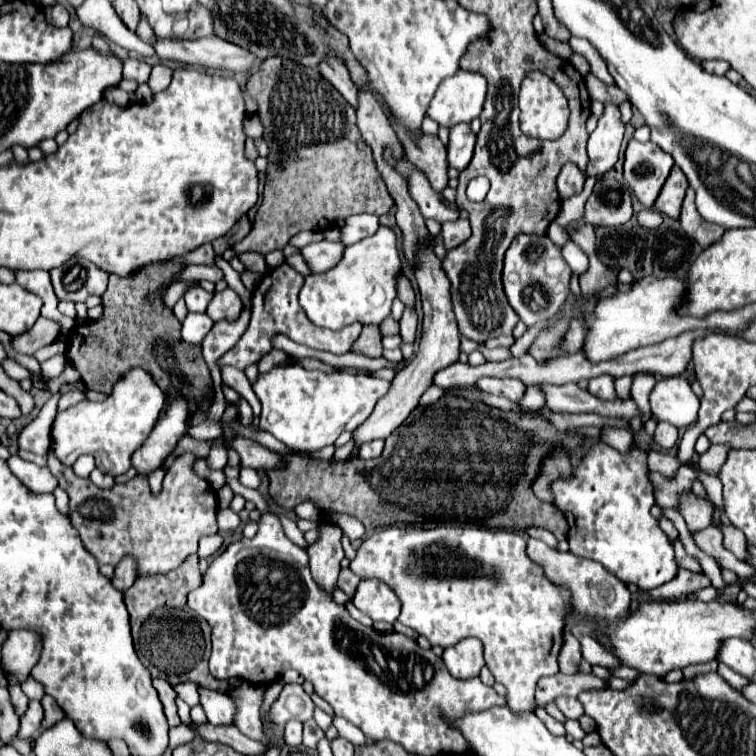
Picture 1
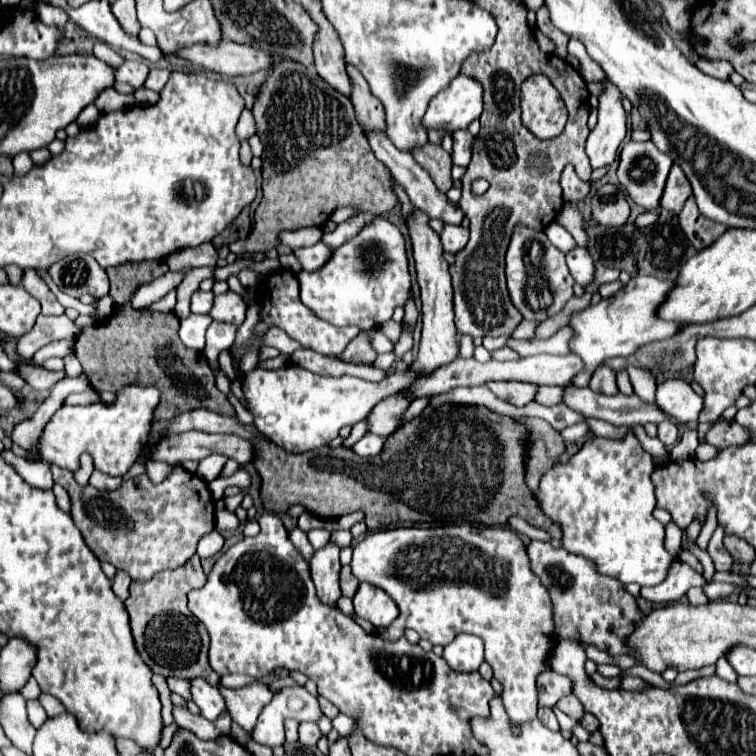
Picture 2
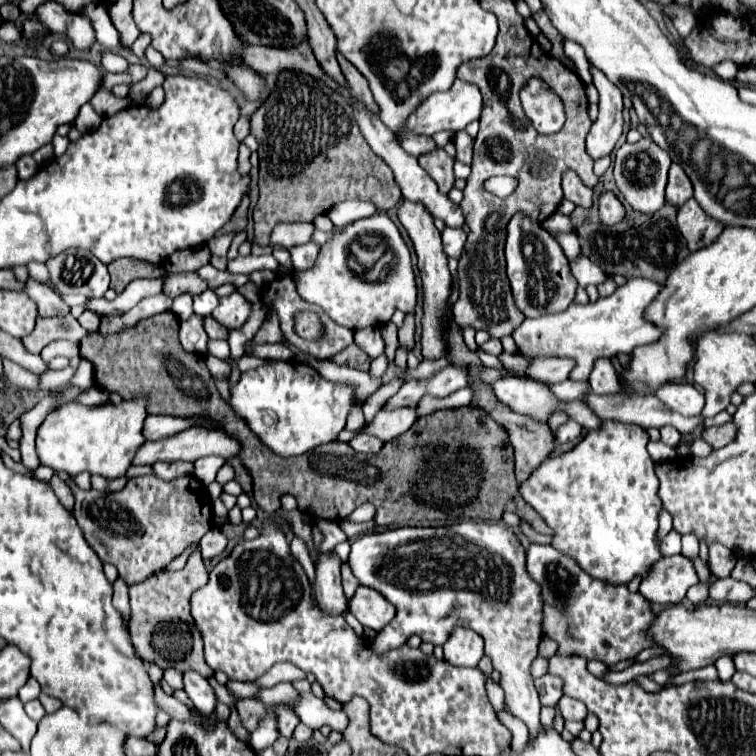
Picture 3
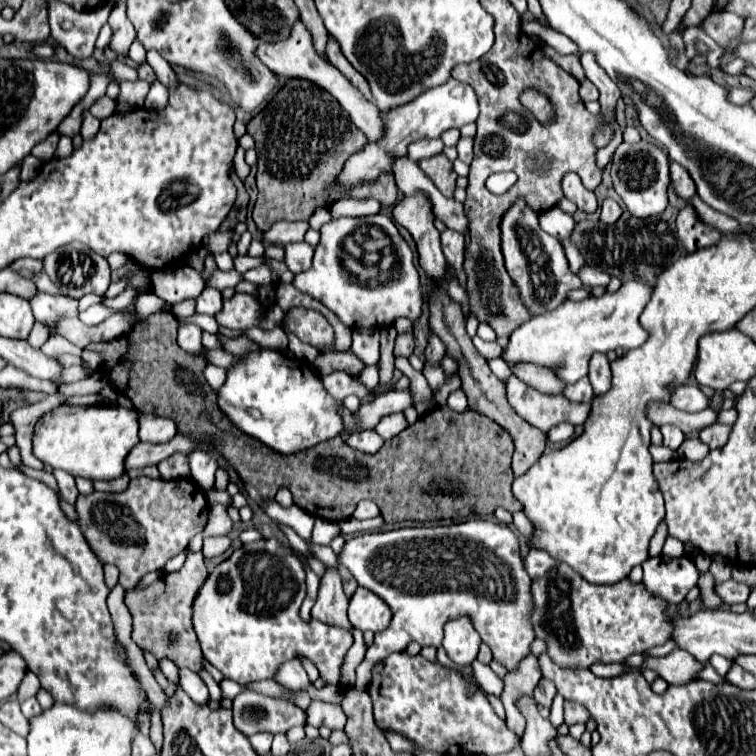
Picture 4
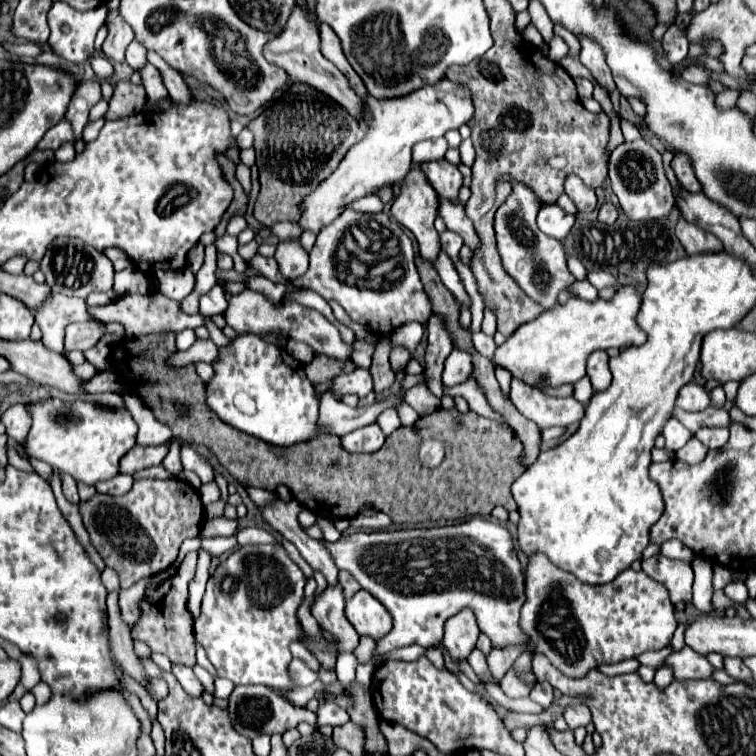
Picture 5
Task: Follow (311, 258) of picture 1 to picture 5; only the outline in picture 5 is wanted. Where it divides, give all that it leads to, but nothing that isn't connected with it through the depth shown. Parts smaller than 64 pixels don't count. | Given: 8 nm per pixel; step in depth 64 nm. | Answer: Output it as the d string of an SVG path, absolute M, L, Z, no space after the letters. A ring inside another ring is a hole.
M296 240L280 242L276 246L274 260L278 262L278 270L286 280L296 280L308 272L308 254Z

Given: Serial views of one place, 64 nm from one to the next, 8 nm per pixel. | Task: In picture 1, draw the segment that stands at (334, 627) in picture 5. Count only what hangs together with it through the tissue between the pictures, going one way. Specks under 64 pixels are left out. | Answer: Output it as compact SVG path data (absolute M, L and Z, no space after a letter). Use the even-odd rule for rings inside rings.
M326 524L320 528L320 540L308 548L312 578L330 596L336 588L340 562L344 558L340 538L342 538L342 528Z

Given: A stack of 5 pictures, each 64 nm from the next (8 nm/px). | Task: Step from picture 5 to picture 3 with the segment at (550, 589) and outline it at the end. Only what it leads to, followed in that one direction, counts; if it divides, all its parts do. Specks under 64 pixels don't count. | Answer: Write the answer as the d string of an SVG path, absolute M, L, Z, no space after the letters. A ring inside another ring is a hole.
M532 544L526 552L526 568L532 580L542 588L542 634L558 644L556 654L582 656L612 666L652 646L648 628L654 624L656 614L652 602L640 592L630 592L626 584L612 586L602 580L592 580L582 568L570 564L568 556L556 552L552 546Z

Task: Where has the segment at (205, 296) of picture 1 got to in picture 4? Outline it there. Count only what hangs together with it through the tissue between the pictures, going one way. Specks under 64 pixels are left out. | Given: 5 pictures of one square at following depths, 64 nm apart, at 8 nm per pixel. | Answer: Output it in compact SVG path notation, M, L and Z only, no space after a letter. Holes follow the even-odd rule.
M204 288L196 298L196 312L216 316L222 310L222 294L216 288Z

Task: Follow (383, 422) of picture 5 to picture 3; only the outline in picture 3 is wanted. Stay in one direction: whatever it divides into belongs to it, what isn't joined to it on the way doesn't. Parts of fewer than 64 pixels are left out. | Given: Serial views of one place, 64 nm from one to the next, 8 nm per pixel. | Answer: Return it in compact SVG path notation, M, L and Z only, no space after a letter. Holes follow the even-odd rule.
M414 408L412 410L396 410L396 412L378 412L368 426L355 431L344 429L340 432L336 441L348 443L354 436L368 433L380 436L382 442L388 442L394 436L398 436L400 432L406 432L412 426L414 420L416 420Z

